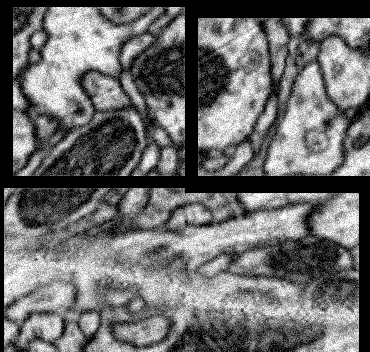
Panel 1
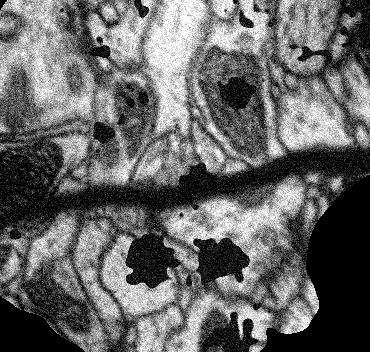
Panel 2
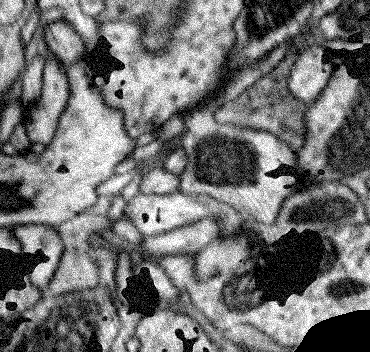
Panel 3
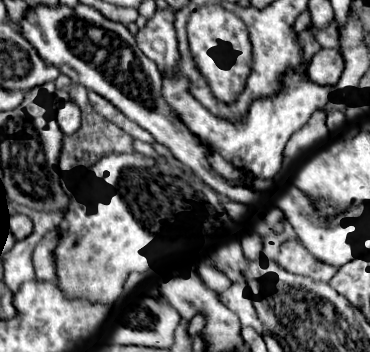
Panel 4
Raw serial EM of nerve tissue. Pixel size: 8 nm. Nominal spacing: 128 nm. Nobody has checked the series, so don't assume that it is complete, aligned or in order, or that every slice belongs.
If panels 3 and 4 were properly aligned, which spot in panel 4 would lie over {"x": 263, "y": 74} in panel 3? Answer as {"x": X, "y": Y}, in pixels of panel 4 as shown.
{"x": 111, "y": 113}

